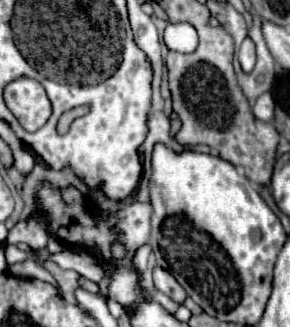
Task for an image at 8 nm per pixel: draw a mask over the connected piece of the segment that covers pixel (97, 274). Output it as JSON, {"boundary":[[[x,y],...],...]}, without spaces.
{"boundary":[[[64,248],[62,252],[56,252],[56,254],[50,254],[52,262],[56,262],[60,268],[66,268],[66,270],[76,270],[80,276],[92,280],[92,282],[100,282],[104,278],[104,270],[102,270],[102,264],[98,258],[90,256],[88,252],[84,250],[72,250],[72,248]]]}

